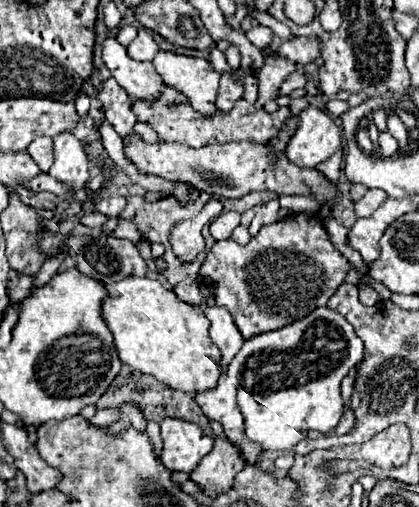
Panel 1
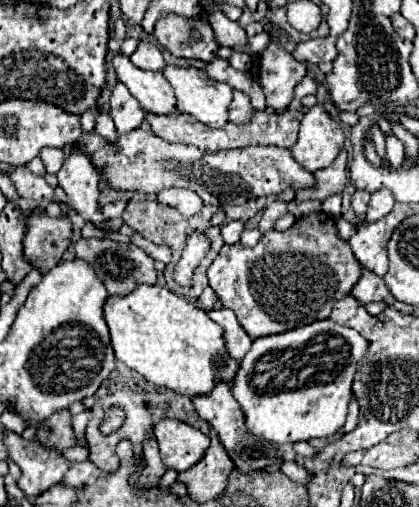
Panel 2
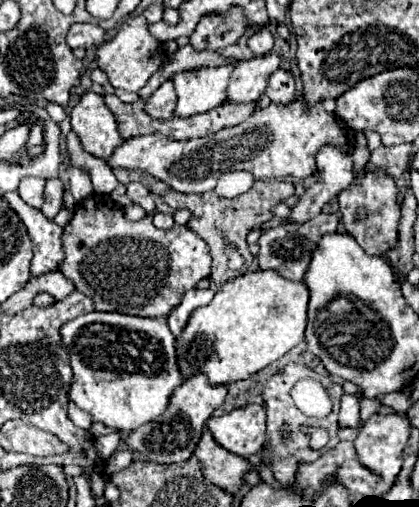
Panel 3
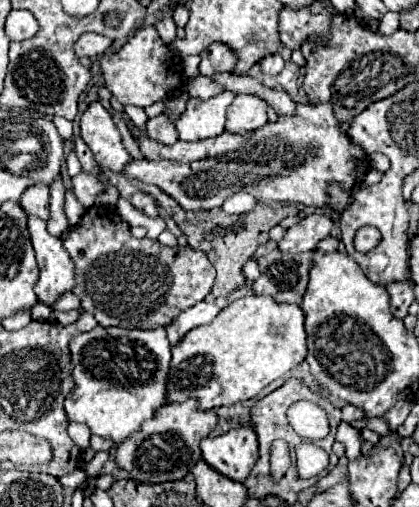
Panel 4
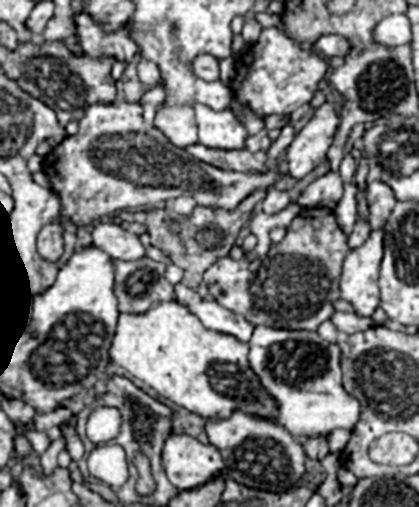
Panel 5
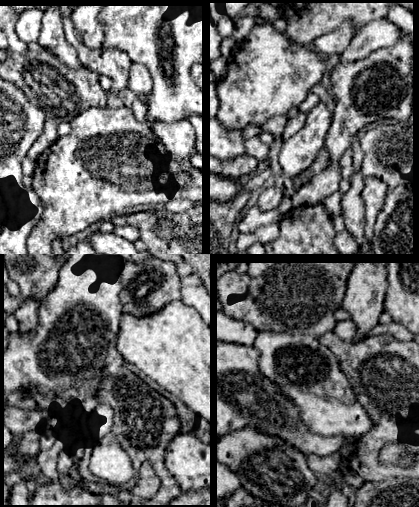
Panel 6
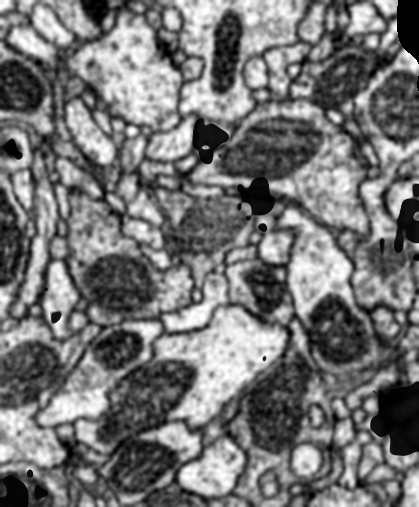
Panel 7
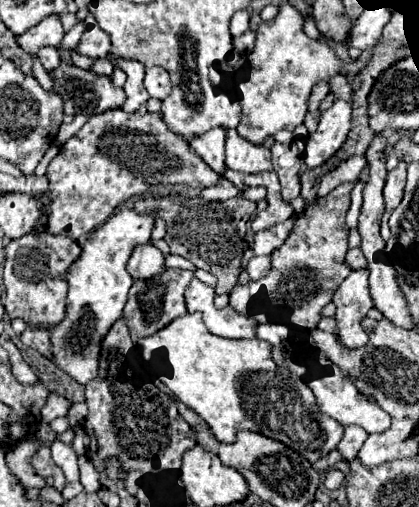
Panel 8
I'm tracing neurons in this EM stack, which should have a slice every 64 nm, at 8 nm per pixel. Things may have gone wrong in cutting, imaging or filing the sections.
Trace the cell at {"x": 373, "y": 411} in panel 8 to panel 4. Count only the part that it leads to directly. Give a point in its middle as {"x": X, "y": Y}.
{"x": 120, "y": 376}

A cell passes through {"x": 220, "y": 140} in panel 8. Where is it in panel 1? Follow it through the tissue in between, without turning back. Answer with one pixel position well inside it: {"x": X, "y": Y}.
{"x": 140, "y": 80}

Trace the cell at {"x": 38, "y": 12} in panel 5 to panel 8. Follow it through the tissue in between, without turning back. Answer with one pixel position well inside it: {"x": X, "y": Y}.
{"x": 49, "y": 33}

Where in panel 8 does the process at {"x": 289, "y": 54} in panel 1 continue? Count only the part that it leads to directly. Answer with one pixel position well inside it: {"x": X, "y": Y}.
{"x": 367, "y": 29}

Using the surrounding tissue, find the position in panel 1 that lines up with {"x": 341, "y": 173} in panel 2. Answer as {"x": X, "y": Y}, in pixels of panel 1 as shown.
{"x": 335, "y": 169}

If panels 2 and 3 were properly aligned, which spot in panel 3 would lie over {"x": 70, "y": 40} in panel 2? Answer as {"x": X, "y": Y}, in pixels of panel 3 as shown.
{"x": 337, "y": 17}

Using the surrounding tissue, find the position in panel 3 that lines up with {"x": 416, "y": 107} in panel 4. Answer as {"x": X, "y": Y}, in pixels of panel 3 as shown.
{"x": 407, "y": 81}

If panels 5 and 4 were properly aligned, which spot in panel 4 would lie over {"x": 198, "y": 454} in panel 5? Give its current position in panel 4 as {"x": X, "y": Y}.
{"x": 220, "y": 451}

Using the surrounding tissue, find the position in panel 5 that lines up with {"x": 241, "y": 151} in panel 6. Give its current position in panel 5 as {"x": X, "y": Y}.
{"x": 248, "y": 151}

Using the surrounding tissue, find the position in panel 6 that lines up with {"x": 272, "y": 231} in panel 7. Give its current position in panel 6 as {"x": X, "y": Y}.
{"x": 126, "y": 243}

